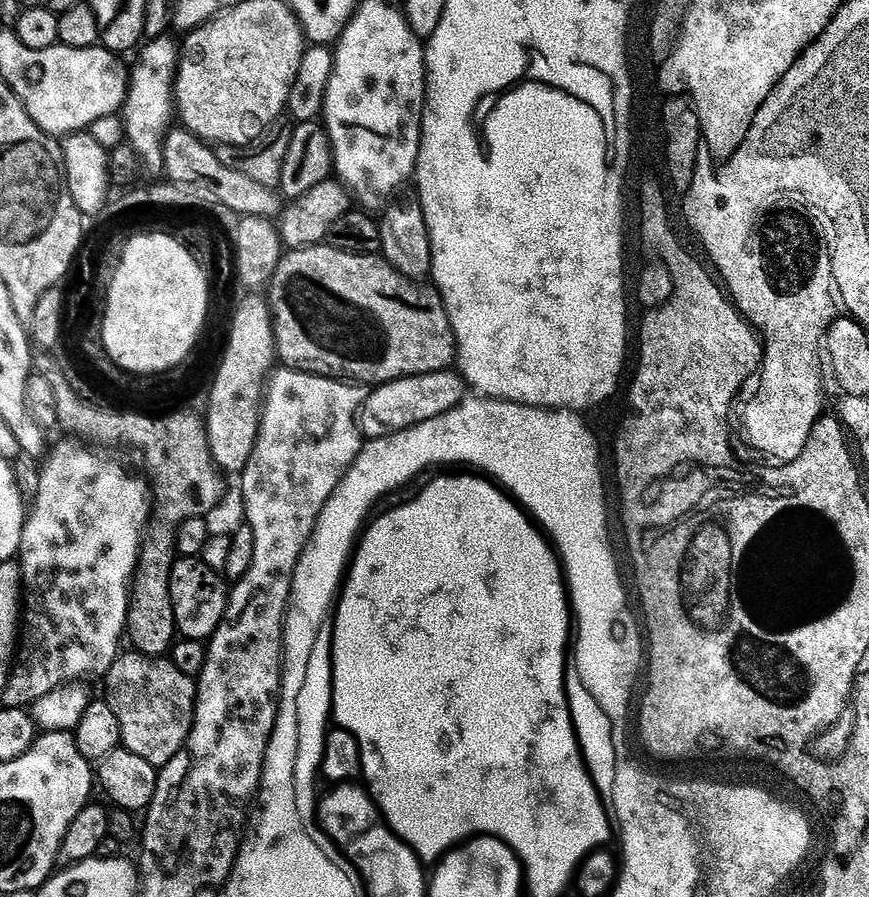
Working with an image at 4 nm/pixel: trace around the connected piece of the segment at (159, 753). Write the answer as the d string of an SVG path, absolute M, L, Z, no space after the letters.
M125 651L103 677L102 684L108 691L108 705L118 714L123 747L138 754L138 758L146 758L158 770L164 770L179 752L181 755L185 751L188 738L193 735L197 681L178 670L171 659Z

